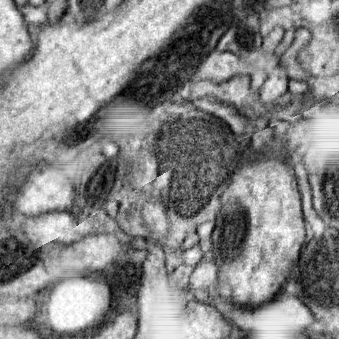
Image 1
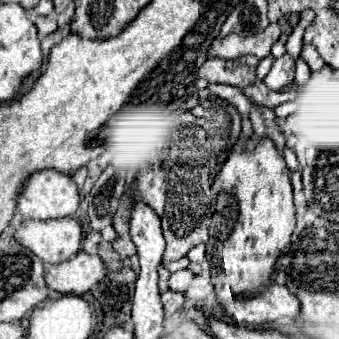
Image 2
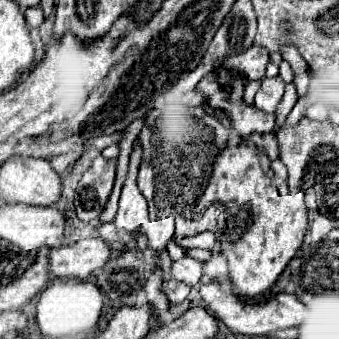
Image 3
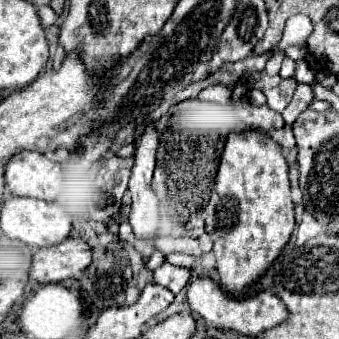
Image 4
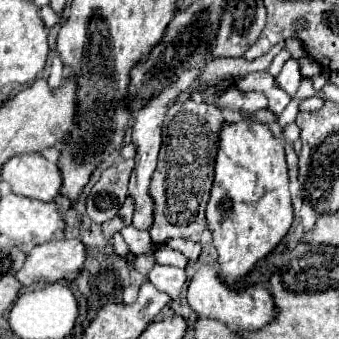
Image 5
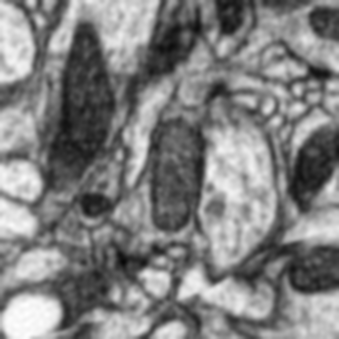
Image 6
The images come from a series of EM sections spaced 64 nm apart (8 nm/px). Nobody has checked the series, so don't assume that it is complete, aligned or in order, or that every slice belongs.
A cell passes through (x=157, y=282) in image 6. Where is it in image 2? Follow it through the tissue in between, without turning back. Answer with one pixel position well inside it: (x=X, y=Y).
(x=180, y=281)

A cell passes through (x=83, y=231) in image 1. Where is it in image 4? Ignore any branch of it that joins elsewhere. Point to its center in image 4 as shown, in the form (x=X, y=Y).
(x=41, y=225)

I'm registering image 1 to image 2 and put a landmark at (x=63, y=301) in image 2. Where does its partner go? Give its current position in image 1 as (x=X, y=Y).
(x=70, y=282)

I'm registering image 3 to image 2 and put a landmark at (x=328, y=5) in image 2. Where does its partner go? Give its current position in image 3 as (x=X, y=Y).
(x=317, y=22)

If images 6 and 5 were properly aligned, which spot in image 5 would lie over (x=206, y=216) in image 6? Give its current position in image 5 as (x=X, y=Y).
(x=217, y=213)

